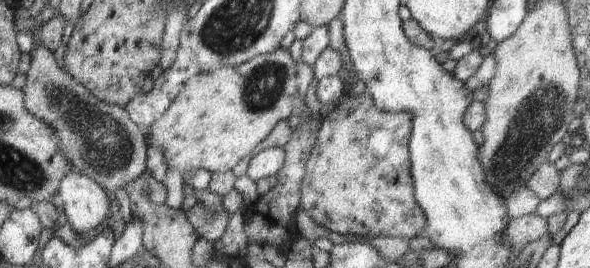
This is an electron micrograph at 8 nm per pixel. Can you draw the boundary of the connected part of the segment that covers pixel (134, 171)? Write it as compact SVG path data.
M43 22L31 24L36 45L30 53L30 68L22 87L25 108L55 130L59 152L73 164L73 170L95 180L110 195L119 188L125 190L127 184L148 172L146 136L123 107L99 100L57 65L54 53L37 40L37 30L41 26Z

